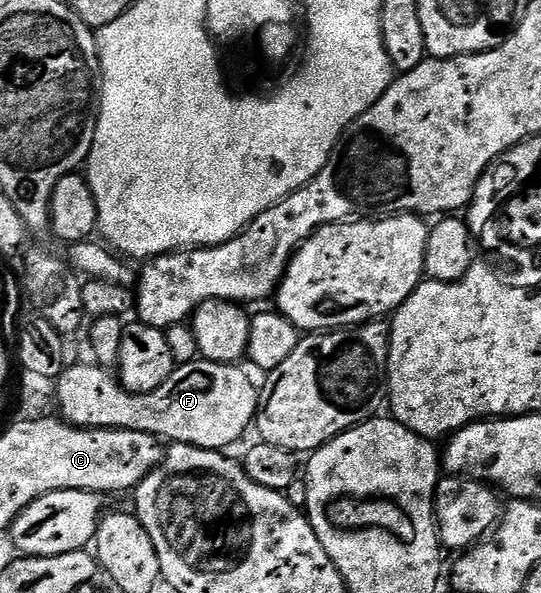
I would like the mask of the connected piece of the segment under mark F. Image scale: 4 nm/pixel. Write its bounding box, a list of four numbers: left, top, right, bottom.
[56,358,258,451]

